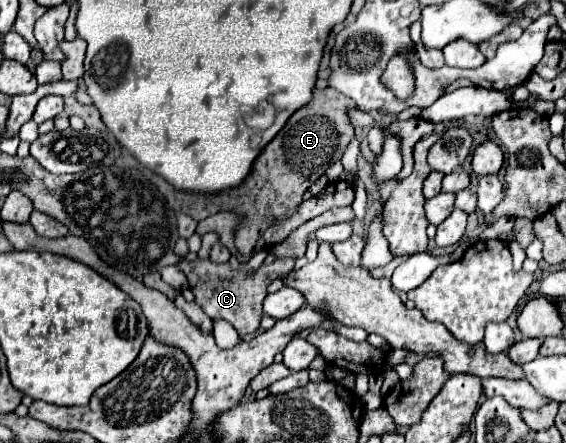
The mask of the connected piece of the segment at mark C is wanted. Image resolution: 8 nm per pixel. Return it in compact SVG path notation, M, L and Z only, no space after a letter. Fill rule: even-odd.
M194 258L190 262L180 262L180 268L188 278L188 286L194 294L196 304L212 320L230 322L240 334L240 338L246 338L256 334L260 328L260 320L264 316L262 302L268 294L266 292L268 284L294 270L294 258L276 258L272 264L262 264L254 272L234 272L228 264L214 264L210 260L200 260L200 258Z

